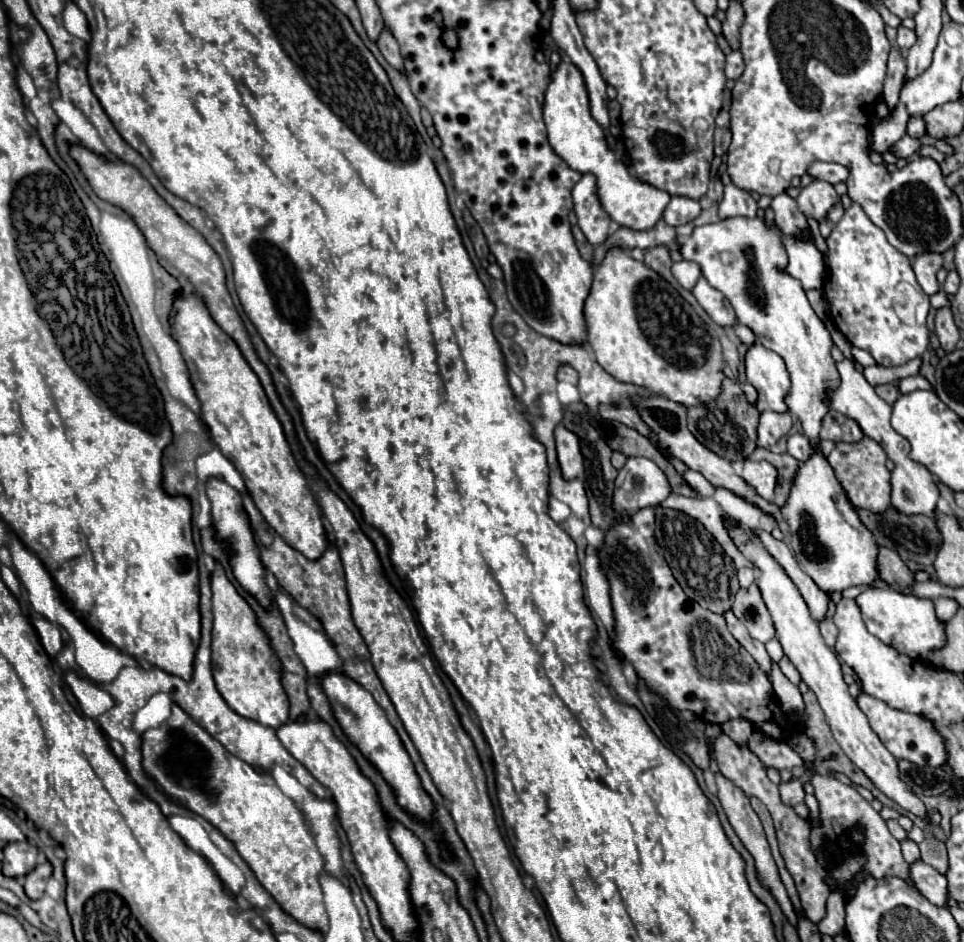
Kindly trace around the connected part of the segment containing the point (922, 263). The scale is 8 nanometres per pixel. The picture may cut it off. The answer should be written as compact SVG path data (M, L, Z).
M921 253L911 261L911 265L921 289L927 295L935 295L941 289L937 283L937 271L943 265L943 257L939 253Z

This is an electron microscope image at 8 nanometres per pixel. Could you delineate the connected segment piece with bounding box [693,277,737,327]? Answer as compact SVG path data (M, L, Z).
M701 277L697 281L697 285L693 287L693 295L697 299L697 303L707 311L707 315L721 327L725 325L733 325L735 323L735 313L733 313L733 307L729 305L729 301L725 301L723 293L713 289L705 277Z

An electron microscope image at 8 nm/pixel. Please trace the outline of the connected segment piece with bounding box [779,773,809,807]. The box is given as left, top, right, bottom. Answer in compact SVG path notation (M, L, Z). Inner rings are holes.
M805 773L801 779L797 781L789 781L789 783L781 783L779 791L781 791L781 801L785 805L797 805L803 801L805 791L803 791L803 781L809 781L809 773Z

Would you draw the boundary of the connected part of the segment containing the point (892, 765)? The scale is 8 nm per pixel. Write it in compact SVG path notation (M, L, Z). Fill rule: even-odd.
M731 527L729 533L731 533L733 541L743 549L745 557L749 561L753 561L757 565L757 569L761 571L757 585L759 585L763 601L765 601L765 605L767 605L767 609L773 617L773 625L775 625L775 631L777 631L775 637L783 645L785 655L791 659L791 663L801 673L801 679L817 695L817 699L821 703L821 709L825 713L825 719L827 719L837 743L845 751L845 755L871 779L871 783L881 793L885 793L889 799L899 803L905 811L913 813L915 817L921 817L921 819L929 821L929 811L923 805L923 801L911 793L911 789L905 785L905 781L901 781L899 769L897 769L897 759L885 749L885 745L879 741L879 737L869 727L867 717L859 709L857 701L849 695L847 683L843 681L843 675L841 675L839 659L823 643L823 637L819 633L819 623L809 615L809 609L807 609L799 589L795 587L795 583L787 577L787 573L779 567L779 563L761 547L759 541L755 541L755 537L747 529Z

